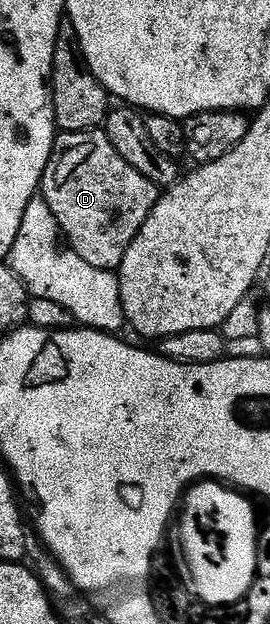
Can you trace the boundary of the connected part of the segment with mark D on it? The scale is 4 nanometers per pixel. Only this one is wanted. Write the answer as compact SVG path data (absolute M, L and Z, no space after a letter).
M103 130L59 132L55 137L51 159L49 179L45 184L45 199L49 210L53 210L57 218L62 235L69 241L69 247L81 258L85 258L89 266L118 270L133 238L137 238L141 226L145 226L149 214L157 206L161 195L159 185L149 182L149 178L145 178L141 170L133 170L133 166L129 166L129 162L125 162L125 158L117 154L113 142L109 142L106 131Z

